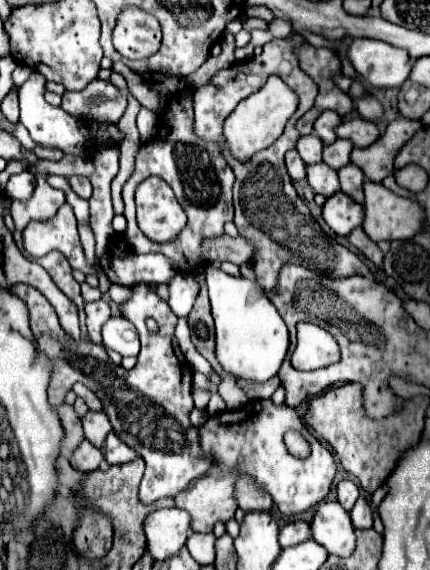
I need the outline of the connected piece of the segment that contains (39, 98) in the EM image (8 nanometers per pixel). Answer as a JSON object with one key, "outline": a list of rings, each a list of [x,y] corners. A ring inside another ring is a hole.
{"outline":[[[33,72],[29,76],[29,80],[19,86],[19,108],[21,108],[21,118],[19,122],[29,130],[31,138],[35,142],[39,142],[41,146],[51,146],[51,148],[59,148],[65,154],[77,154],[77,156],[85,156],[87,148],[97,148],[99,144],[119,144],[121,142],[121,132],[115,124],[103,124],[103,122],[95,122],[95,120],[79,120],[75,116],[69,116],[63,108],[55,108],[45,100],[45,78],[37,72]]]}

